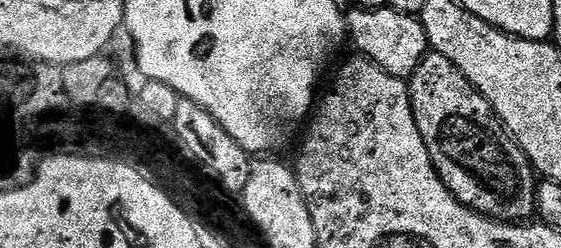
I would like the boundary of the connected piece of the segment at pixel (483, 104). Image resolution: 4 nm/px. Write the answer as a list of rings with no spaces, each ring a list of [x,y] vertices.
[[[433,51],[427,54],[420,67],[408,78],[408,84],[416,127],[420,127],[420,135],[428,147],[434,169],[448,191],[452,191],[454,198],[469,209],[475,209],[477,213],[483,213],[485,217],[492,217],[495,221],[529,222],[536,213],[540,181],[534,166],[526,158],[526,153],[514,142],[502,120],[495,115],[488,99],[480,95],[474,84],[447,57]]]

